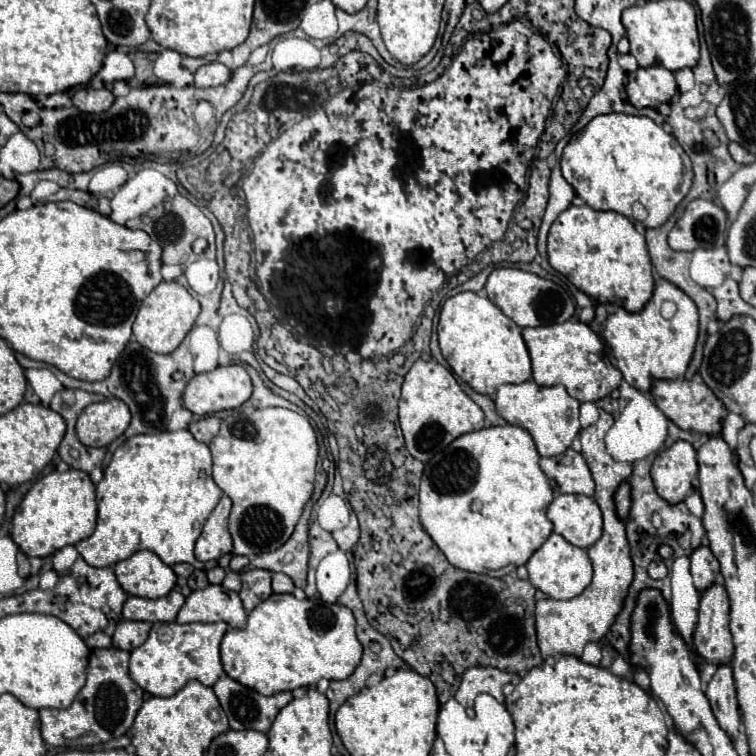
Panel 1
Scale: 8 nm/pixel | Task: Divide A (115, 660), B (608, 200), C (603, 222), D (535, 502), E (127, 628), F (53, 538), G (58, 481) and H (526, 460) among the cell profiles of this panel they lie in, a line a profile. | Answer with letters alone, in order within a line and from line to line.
A
B
C
D H
E
F G

